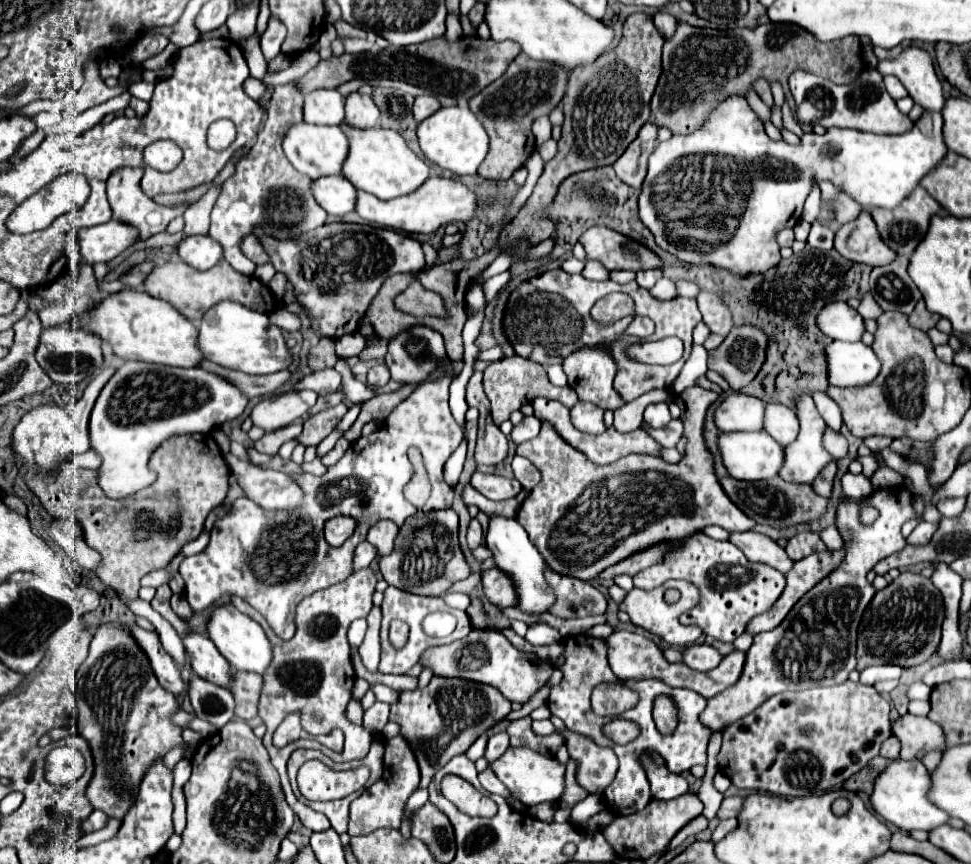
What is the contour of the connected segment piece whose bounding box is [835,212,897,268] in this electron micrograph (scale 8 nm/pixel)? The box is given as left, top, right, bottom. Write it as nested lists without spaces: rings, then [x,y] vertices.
[[[863,212],[855,222],[843,224],[835,234],[835,250],[851,262],[867,266],[891,264],[897,254],[881,240],[869,212]]]

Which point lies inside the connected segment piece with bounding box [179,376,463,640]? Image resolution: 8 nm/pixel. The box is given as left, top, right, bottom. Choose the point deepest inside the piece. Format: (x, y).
(272, 560)

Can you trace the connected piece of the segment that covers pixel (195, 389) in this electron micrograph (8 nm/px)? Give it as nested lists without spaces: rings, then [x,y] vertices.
[[[127,360],[103,386],[89,420],[91,448],[95,448],[103,458],[103,464],[99,468],[99,486],[109,498],[125,498],[139,492],[155,480],[155,474],[147,468],[147,462],[157,446],[161,446],[169,436],[209,434],[217,424],[241,416],[247,402],[249,398],[237,386],[203,368],[171,368]]]

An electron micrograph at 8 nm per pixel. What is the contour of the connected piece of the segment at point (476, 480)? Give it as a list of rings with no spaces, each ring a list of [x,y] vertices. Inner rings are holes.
[[[473,472],[471,486],[491,500],[507,500],[521,492],[521,484],[515,478],[509,480],[509,478],[503,478],[497,474],[485,474],[485,472]]]

